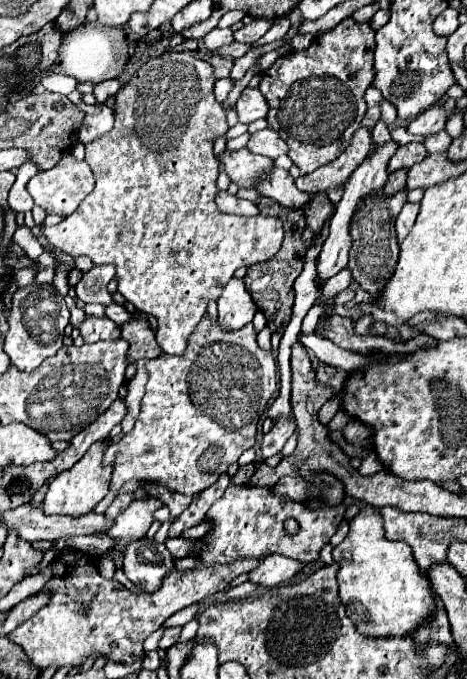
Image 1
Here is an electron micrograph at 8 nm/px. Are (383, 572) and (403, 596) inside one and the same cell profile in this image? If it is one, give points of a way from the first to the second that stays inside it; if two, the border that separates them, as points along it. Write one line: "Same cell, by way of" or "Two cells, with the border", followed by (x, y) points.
Same cell, by way of (387, 588)

